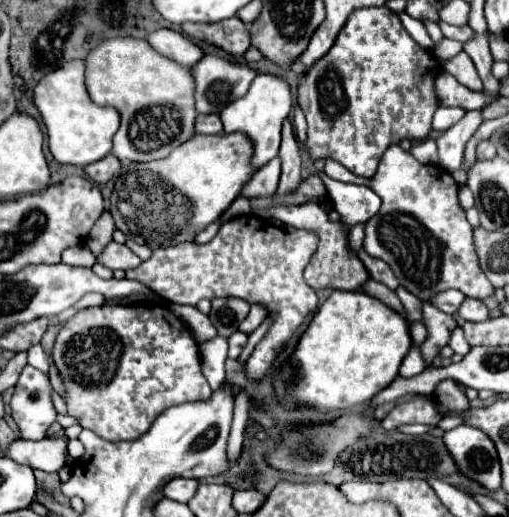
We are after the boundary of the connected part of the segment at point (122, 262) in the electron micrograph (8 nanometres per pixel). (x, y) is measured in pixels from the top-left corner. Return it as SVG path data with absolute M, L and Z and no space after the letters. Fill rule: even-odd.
M110 241L104 249L102 249L102 253L96 257L96 263L100 263L100 265L104 265L104 267L108 267L108 269L124 269L124 271L128 271L128 269L134 269L134 267L138 267L142 261L140 261L140 257L136 257L126 245L120 245L120 243L116 243L116 241Z

